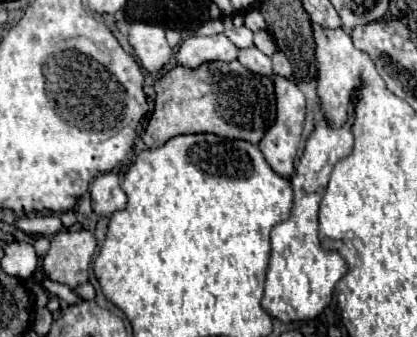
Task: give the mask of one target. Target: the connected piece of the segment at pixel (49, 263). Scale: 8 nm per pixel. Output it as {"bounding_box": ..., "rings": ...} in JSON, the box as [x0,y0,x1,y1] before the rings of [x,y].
{"bounding_box":[43,230,97,288],"rings":[[[89,230],[57,232],[51,238],[51,248],[43,262],[45,274],[53,282],[61,282],[69,288],[87,282],[87,270],[95,246],[97,242]]]}

